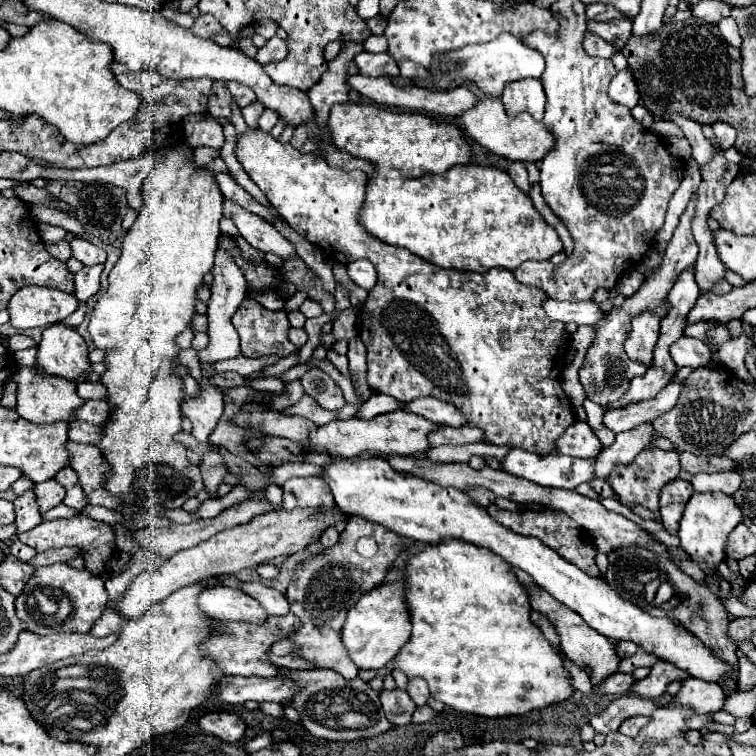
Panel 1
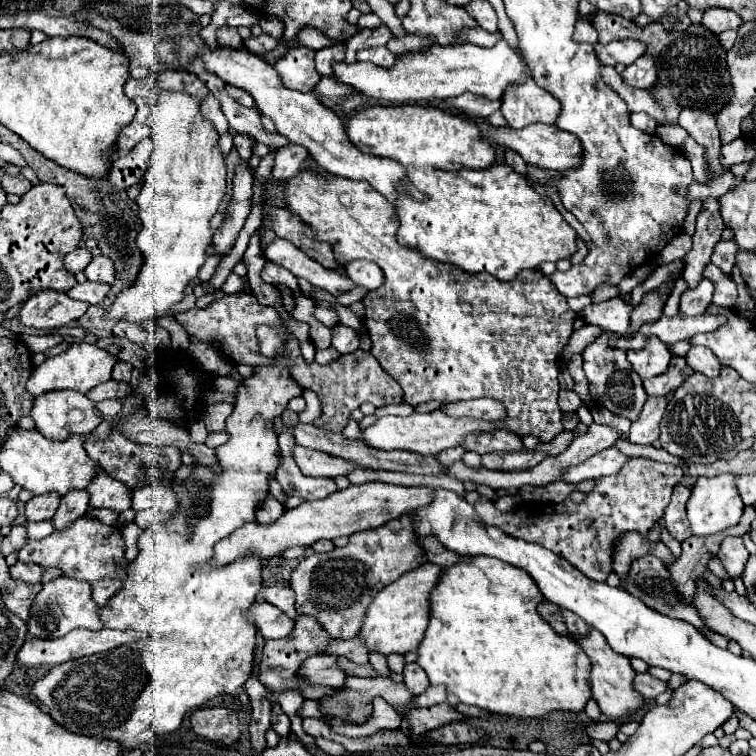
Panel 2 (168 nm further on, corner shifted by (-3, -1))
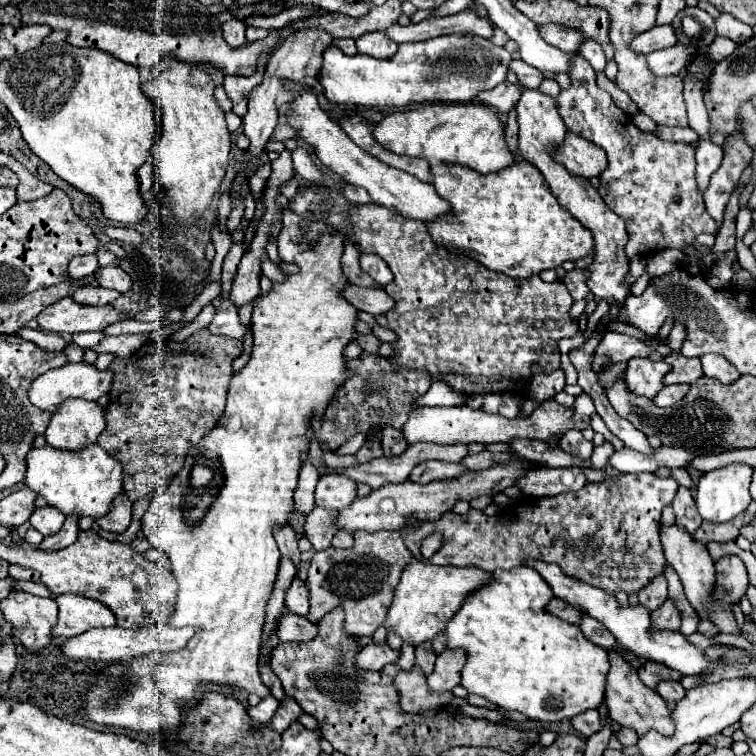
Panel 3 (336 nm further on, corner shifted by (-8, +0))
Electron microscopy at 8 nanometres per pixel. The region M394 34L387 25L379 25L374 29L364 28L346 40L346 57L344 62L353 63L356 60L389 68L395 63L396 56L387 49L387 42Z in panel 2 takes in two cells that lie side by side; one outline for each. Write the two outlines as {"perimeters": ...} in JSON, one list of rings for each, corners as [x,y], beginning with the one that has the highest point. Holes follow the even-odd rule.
{"perimeters":[[[[379,25],[374,29],[364,28],[346,40],[346,57],[344,62],[353,63],[356,61],[356,54],[359,50],[370,47],[386,46],[387,42],[393,38],[394,34],[387,25]]],[[[387,46],[370,47],[359,50],[356,60],[379,65],[379,67],[389,68],[395,63],[396,56],[391,54]]]]}

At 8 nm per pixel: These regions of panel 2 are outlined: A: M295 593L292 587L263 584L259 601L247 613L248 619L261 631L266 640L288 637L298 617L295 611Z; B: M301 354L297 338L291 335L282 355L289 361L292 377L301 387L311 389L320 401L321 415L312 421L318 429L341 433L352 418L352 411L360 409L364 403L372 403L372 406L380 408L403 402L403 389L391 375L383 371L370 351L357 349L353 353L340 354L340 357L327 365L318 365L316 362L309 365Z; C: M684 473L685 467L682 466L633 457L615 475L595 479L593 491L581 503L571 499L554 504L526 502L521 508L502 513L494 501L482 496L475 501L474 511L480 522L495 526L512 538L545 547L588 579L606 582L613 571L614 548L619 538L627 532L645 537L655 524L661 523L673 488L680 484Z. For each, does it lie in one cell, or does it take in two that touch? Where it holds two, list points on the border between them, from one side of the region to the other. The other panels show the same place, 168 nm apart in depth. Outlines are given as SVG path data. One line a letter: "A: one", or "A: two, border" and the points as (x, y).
A: two, border (259, 599), (261, 598), (274, 604), (294, 620)
B: one
C: one

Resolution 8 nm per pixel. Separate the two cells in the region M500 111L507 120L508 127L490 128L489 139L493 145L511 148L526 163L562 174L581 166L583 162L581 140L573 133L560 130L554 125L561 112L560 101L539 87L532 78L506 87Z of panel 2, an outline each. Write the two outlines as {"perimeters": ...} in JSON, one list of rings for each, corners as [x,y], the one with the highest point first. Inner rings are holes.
{"perimeters":[[[[532,78],[506,87],[500,107],[508,127],[519,130],[527,125],[554,125],[561,112],[560,101],[539,87]]],[[[535,123],[519,130],[507,126],[505,128],[491,127],[489,139],[495,146],[511,148],[512,151],[518,153],[530,165],[551,171],[558,171],[562,174],[577,169],[577,167],[581,166],[581,162],[583,162],[581,140],[573,133],[560,130],[555,125]]]]}

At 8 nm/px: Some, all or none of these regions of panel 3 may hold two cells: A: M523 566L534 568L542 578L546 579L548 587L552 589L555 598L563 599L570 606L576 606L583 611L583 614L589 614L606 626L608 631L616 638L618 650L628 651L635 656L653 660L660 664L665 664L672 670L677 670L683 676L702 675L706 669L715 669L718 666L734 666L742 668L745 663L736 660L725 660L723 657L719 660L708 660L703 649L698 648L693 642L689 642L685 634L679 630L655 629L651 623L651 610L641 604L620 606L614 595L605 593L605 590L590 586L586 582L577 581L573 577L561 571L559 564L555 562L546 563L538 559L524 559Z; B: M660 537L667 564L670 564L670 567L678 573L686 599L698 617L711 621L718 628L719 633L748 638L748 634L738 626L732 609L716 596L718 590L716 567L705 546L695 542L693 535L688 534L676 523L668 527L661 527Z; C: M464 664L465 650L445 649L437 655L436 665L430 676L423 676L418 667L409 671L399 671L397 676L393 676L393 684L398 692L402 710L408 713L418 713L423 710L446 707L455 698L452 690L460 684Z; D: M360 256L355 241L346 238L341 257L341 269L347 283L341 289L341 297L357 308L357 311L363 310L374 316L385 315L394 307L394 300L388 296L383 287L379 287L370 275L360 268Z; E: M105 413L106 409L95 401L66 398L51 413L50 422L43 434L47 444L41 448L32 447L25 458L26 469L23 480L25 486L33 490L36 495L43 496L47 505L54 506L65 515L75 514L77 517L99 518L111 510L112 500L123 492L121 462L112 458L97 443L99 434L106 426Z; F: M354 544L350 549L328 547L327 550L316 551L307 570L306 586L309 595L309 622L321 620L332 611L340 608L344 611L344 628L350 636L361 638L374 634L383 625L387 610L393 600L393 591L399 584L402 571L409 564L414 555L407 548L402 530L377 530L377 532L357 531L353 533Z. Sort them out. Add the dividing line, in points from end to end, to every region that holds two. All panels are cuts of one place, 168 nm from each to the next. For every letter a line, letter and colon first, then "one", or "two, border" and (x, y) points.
A: one
B: one
C: two, border (427, 677), (426, 684), (432, 691), (451, 691)
D: two, border (347, 282), (350, 281), (356, 285), (377, 286)
E: two, border (47, 443), (54, 448), (70, 450), (84, 448), (88, 444), (96, 443)
F: one

